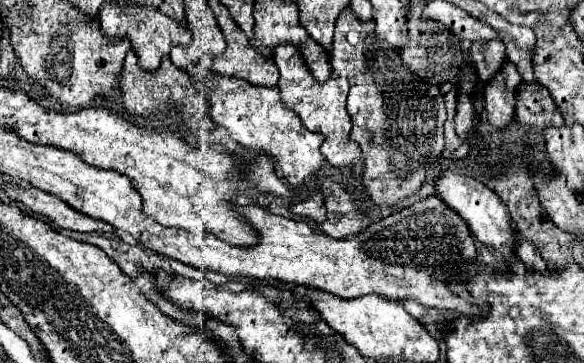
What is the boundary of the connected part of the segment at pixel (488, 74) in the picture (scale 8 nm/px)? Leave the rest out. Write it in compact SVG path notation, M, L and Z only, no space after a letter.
M473 41L471 45L471 61L475 61L475 71L479 79L487 85L505 65L507 53L503 41Z

